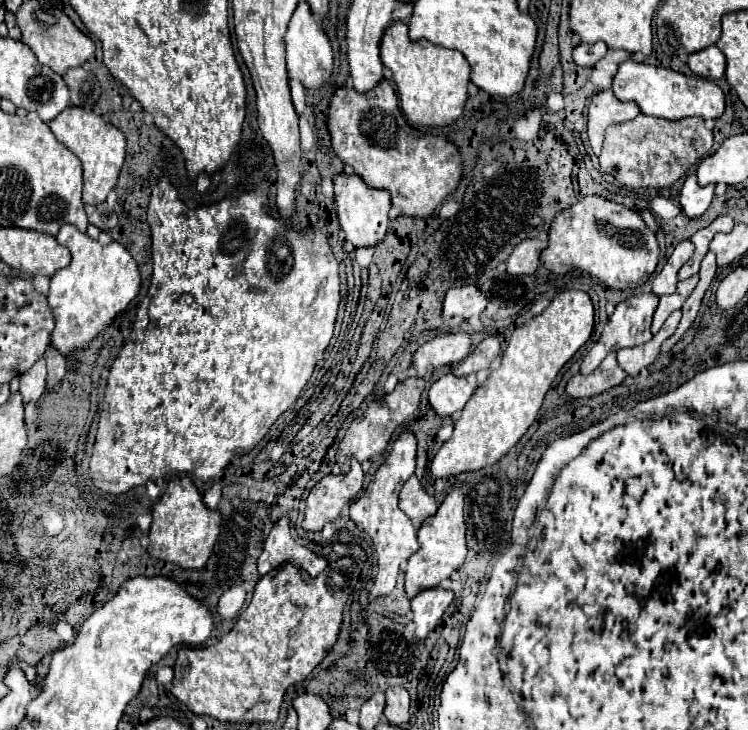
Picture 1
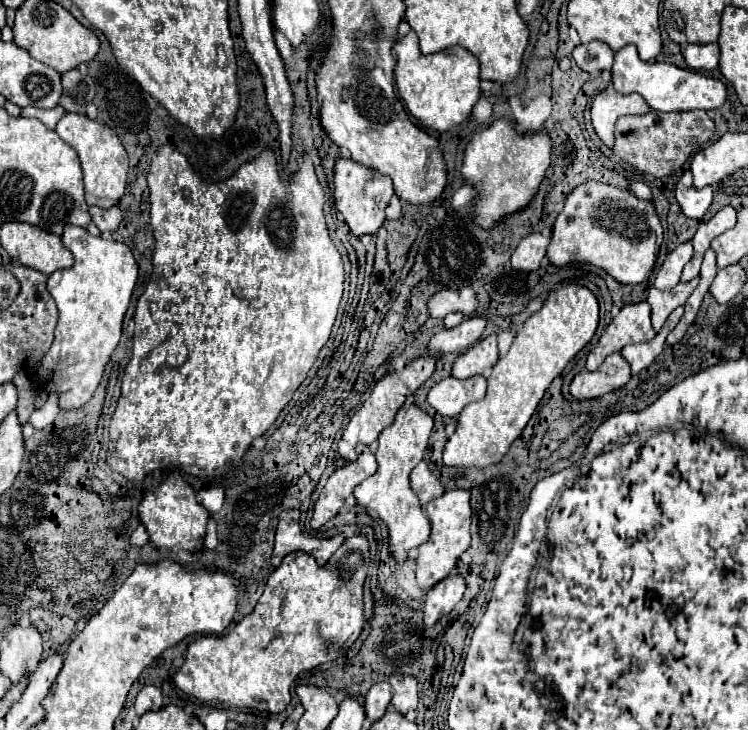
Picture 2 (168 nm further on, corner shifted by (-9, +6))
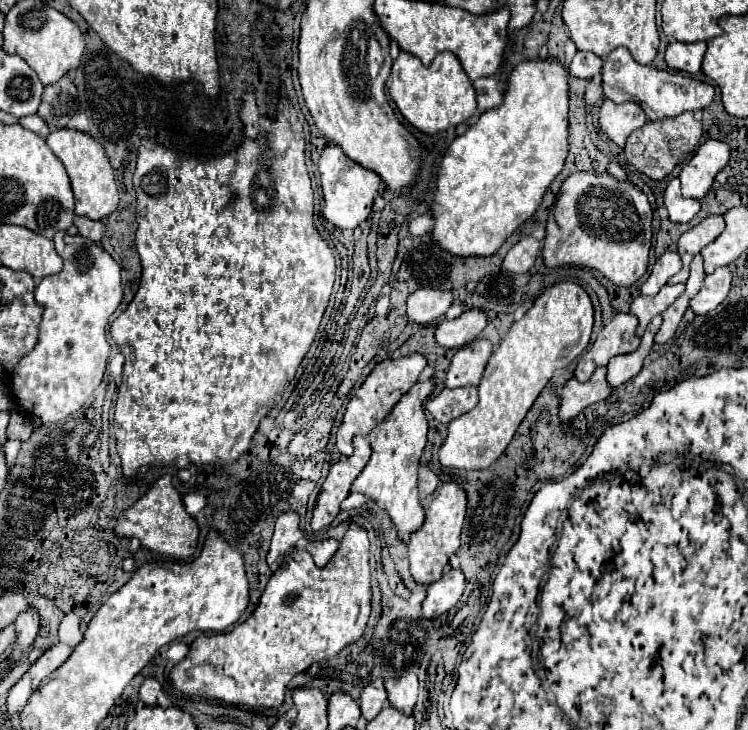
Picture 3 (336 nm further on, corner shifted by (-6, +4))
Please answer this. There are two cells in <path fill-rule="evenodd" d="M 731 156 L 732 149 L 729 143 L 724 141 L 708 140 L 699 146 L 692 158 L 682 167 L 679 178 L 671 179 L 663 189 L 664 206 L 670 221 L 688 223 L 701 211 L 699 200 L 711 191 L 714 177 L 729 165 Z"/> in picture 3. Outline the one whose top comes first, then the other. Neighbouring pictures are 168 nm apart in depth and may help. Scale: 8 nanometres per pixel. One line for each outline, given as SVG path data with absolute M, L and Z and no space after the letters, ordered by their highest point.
M708 140L700 145L679 173L682 195L703 199L711 191L714 177L729 165L731 156L732 149L724 141Z
M679 178L671 179L663 189L664 206L670 221L688 223L701 211L699 199L684 197Z

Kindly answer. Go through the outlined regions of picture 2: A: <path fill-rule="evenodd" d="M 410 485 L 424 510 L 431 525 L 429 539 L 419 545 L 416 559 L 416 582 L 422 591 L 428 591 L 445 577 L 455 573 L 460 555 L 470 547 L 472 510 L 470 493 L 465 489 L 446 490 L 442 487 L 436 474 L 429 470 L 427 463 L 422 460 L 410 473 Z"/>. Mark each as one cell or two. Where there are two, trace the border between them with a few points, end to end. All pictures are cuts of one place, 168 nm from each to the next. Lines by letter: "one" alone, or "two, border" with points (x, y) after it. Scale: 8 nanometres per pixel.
A: two, border (446, 490), (435, 498), (424, 506)

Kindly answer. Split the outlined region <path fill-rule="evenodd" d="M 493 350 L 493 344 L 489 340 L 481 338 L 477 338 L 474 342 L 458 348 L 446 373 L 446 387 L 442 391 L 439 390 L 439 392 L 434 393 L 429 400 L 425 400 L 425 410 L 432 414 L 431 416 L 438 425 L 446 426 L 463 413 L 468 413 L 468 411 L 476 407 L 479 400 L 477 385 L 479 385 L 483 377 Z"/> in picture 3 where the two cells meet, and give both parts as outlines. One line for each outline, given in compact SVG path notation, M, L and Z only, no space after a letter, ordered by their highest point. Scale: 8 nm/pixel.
M481 338L458 348L446 373L446 387L457 389L479 385L493 350L493 344Z
M464 386L457 389L444 387L442 391L425 400L427 410L438 425L446 426L463 413L468 413L476 407L479 395L477 386Z

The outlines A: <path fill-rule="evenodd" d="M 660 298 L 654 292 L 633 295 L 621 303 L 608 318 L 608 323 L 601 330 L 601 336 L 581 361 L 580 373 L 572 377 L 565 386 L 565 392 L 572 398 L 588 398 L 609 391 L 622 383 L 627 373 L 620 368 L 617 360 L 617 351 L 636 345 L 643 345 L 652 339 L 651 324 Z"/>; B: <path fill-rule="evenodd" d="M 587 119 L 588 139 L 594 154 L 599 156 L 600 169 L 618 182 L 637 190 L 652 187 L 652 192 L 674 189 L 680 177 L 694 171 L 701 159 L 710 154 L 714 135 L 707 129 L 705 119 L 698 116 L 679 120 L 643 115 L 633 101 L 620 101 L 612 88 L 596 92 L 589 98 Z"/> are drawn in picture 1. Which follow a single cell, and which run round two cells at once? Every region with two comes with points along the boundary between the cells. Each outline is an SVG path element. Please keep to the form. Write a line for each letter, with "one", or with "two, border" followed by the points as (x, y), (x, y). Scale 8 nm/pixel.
A: two, border (616, 352), (612, 350), (589, 373), (580, 373)
B: two, border (640, 114), (624, 122), (611, 124), (604, 131), (599, 155)

